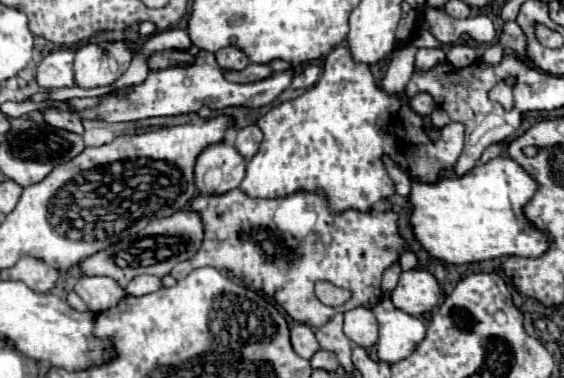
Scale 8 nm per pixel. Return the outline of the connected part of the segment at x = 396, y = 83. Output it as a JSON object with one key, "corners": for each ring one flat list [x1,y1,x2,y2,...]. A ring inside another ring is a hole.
{"corners":[[412,44,398,46,392,52,392,60,390,58,378,86,382,86,382,90,386,90,388,94,404,94,404,88,414,72,414,56,416,56,416,46]]}

